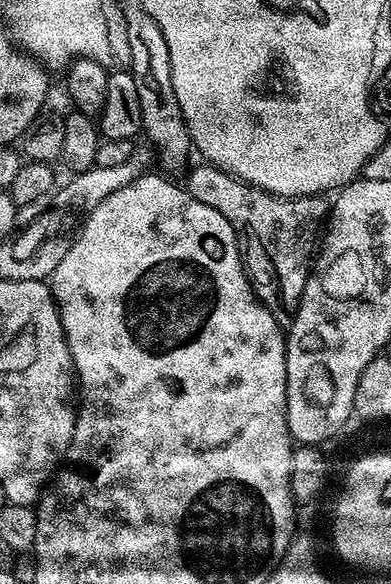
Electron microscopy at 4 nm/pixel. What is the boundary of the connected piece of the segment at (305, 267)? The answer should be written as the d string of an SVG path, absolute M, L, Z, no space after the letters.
M194 164L184 174L184 189L191 195L191 199L199 199L199 203L215 207L215 211L219 211L219 215L231 223L237 236L241 261L245 265L249 282L253 284L255 295L269 308L275 323L279 323L282 330L288 331L293 325L297 305L311 272L315 246L329 216L330 202L321 195L280 197L240 181L219 167L200 164Z

